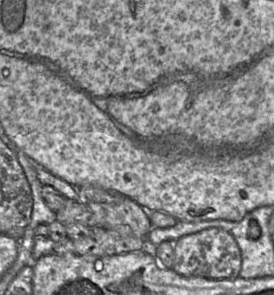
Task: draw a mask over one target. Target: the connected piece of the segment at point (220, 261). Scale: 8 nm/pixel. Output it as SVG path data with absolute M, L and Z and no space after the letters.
M208 228L183 236L174 242L172 269L184 277L235 279L239 277L242 255L232 234L221 228Z

